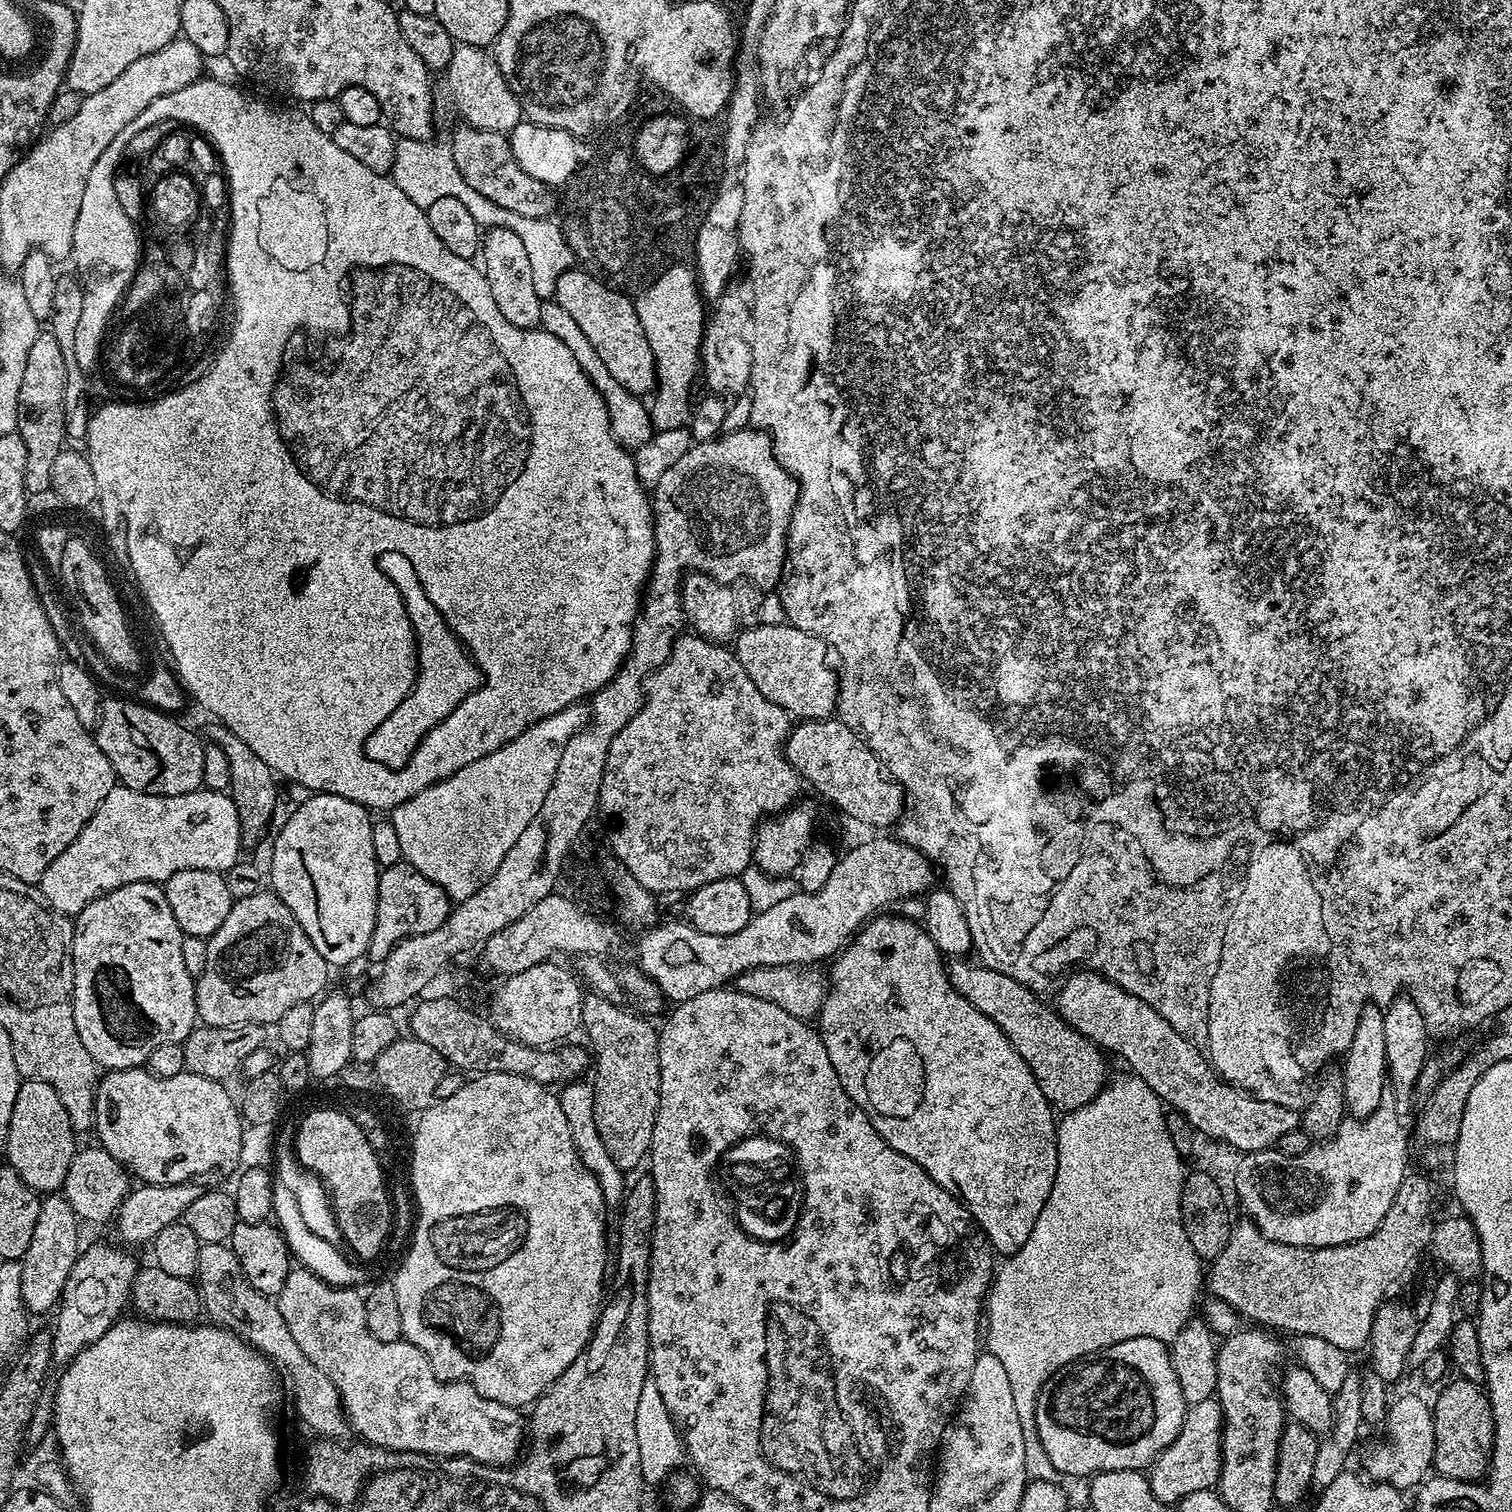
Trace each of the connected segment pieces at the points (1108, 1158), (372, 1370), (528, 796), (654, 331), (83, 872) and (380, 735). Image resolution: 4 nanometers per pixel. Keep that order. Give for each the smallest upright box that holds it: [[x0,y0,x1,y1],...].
[[986,1074,1202,1480],[278,1266,526,1466],[390,703,590,902],[634,266,706,432],[38,786,241,918],[364,551,482,768]]

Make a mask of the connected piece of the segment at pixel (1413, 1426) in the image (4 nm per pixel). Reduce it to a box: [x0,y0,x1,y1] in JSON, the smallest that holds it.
[1364,1396,1436,1490]

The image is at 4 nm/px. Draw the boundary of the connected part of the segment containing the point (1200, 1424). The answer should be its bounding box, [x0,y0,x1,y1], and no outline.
[1147,1398,1224,1506]

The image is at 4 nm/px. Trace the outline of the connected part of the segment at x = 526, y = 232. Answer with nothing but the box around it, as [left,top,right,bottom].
[390,139,574,298]

